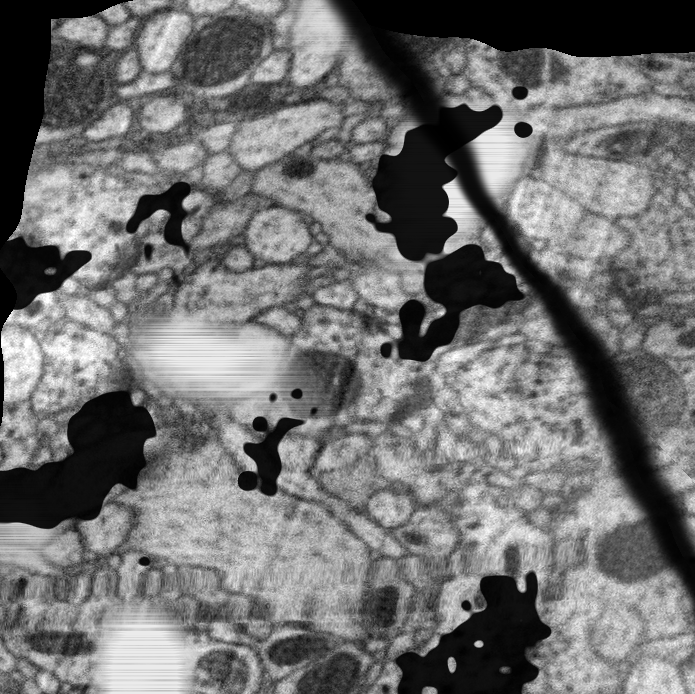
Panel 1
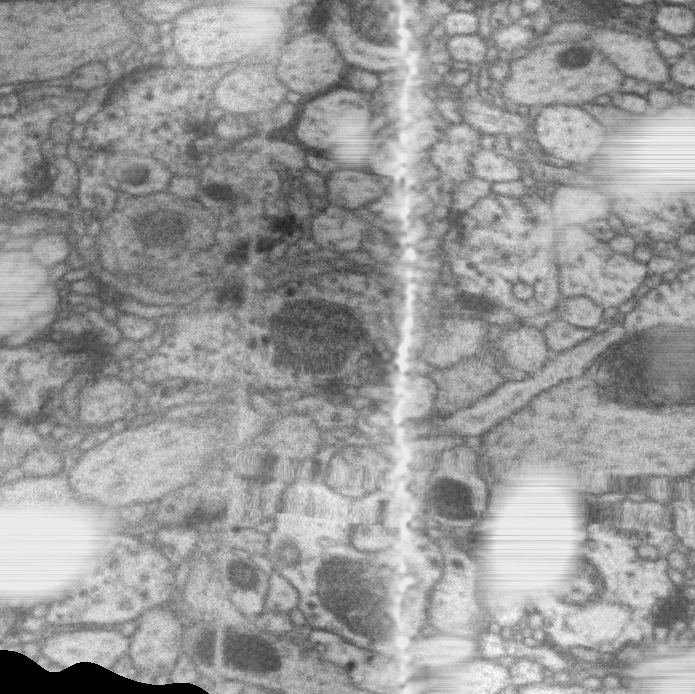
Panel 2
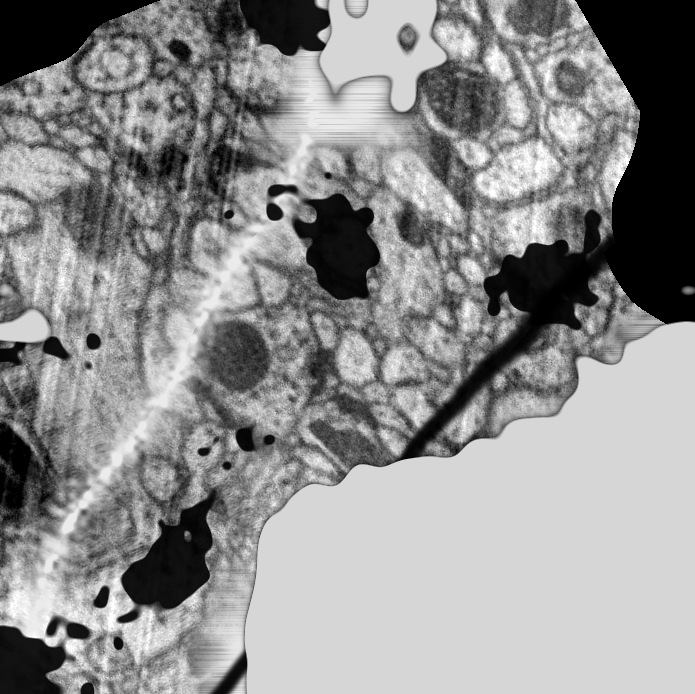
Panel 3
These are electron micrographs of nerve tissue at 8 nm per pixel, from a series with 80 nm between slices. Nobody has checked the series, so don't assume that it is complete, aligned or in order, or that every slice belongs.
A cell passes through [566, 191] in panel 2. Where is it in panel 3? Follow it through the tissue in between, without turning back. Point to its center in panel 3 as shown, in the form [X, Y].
[273, 284]

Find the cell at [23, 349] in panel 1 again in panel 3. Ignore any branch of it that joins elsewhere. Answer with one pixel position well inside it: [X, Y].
[115, 62]

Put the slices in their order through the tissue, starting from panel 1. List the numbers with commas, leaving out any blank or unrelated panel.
1, 3, 2

